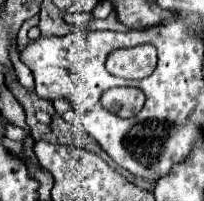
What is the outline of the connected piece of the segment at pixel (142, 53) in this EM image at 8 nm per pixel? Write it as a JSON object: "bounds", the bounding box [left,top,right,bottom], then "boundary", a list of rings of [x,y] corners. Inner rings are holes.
{"bounds":[106,45,157,80],"boundary":[[[154,45],[118,49],[106,61],[106,67],[112,75],[132,80],[140,80],[150,76],[156,64],[157,50]]]}

